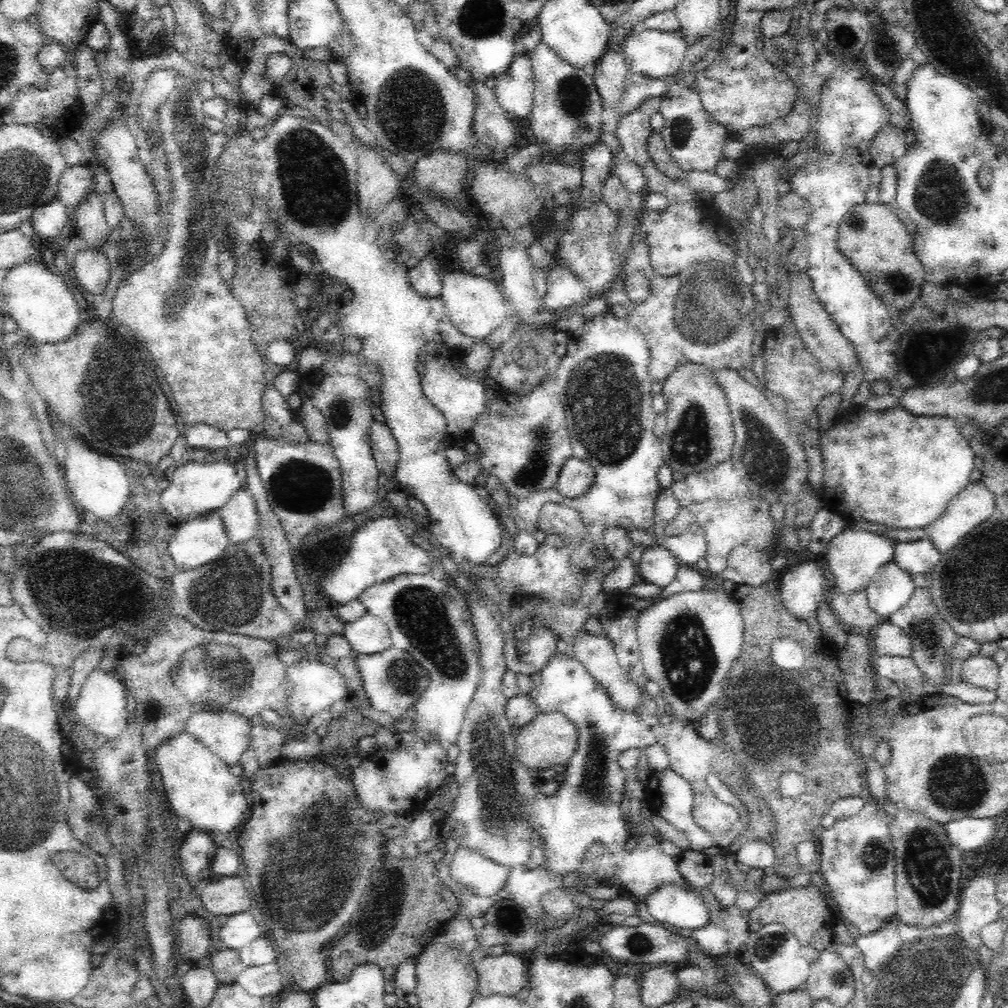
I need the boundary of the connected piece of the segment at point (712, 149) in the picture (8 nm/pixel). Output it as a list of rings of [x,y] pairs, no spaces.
[[[681,81],[674,83],[668,94],[660,98],[659,113],[665,121],[659,134],[668,147],[673,162],[686,174],[691,171],[714,172],[717,163],[723,159],[722,146],[732,135],[703,110],[695,88],[688,87]]]

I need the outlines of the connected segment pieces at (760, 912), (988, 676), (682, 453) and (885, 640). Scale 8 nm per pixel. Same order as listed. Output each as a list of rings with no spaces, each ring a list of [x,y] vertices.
[[[812,884],[802,888],[779,888],[769,893],[749,911],[748,926],[754,932],[770,923],[780,923],[794,933],[800,944],[810,944],[814,949],[823,951],[830,948],[834,936],[832,930],[838,922],[837,911],[832,909],[825,899],[824,893]]]
[[[974,654],[962,663],[961,680],[977,687],[997,690],[999,683],[999,666],[992,657]]]
[[[684,362],[676,366],[663,383],[661,395],[666,399],[667,426],[661,436],[664,464],[686,475],[702,472],[730,458],[735,434],[727,396],[706,366]]]
[[[889,621],[874,628],[869,639],[877,655],[908,657],[913,654],[913,646],[905,630]]]

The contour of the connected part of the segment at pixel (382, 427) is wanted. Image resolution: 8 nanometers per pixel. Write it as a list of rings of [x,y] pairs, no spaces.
[[[374,421],[371,426],[370,446],[377,469],[381,474],[394,479],[398,462],[398,445],[386,423]]]

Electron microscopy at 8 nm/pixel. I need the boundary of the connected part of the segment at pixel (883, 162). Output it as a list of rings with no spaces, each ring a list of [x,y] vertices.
[[[888,124],[876,134],[869,148],[873,165],[880,169],[894,165],[894,162],[897,162],[907,152],[905,131]]]

